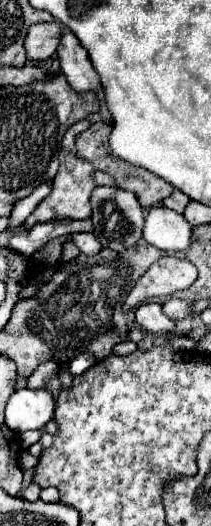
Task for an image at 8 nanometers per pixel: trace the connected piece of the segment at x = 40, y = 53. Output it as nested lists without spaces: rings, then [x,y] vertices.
[[[42,22],[32,24],[28,28],[24,50],[28,60],[46,60],[50,58],[60,44],[60,24],[58,22]]]

